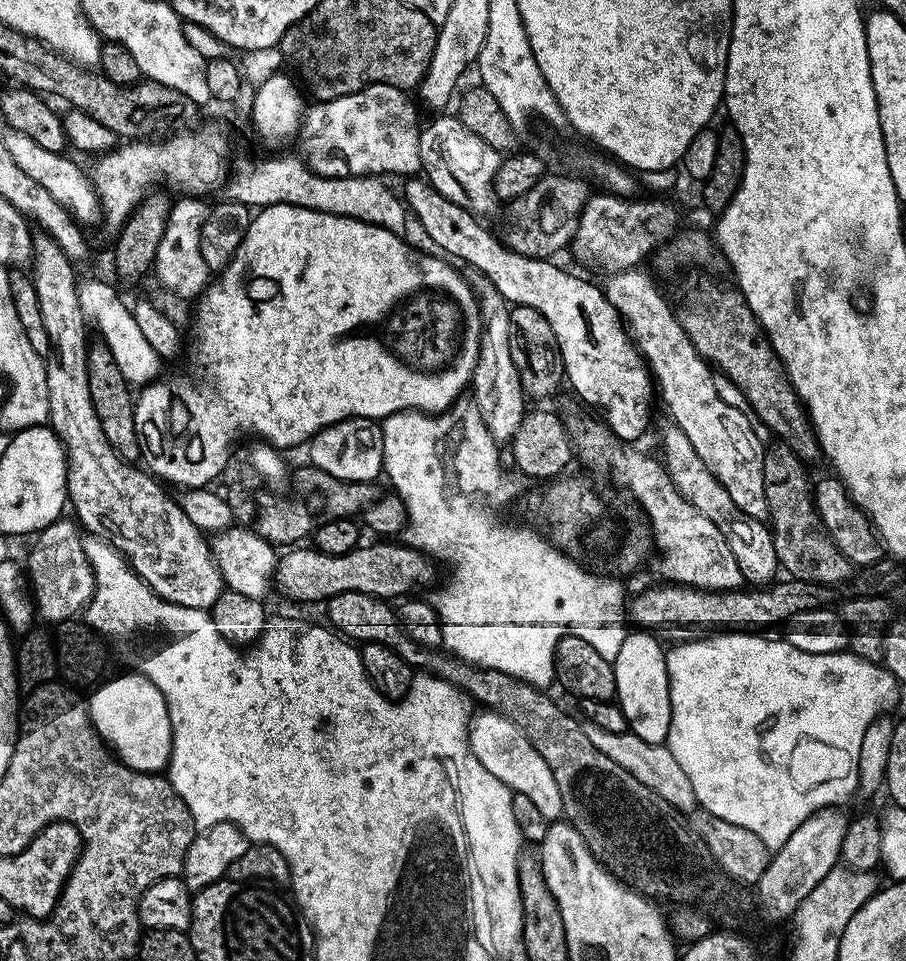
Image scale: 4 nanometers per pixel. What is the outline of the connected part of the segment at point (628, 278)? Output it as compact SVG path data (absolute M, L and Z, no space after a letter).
M635 268L609 275L608 284L603 285L606 298L614 310L618 310L633 344L643 356L658 389L659 399L660 396L664 399L664 408L672 415L671 423L690 438L690 446L698 450L698 458L702 458L710 474L722 482L734 506L738 506L742 514L750 514L750 518L767 521L764 485L766 448L760 445L757 425L745 409L734 409L718 396L713 369L694 350L673 305L671 308L655 282L642 271Z

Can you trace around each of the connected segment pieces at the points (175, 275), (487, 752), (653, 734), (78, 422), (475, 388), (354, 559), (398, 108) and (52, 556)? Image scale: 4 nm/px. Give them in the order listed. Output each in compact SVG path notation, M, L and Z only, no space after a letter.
M181 195L173 203L170 218L166 218L166 230L162 233L162 242L158 242L158 254L152 263L151 271L156 272L157 282L165 288L163 291L185 302L195 301L210 283L210 273L202 259L202 226L209 207L207 199Z
M480 710L480 713L477 716L475 713L474 719L469 723L468 743L472 745L472 753L476 755L478 762L482 762L482 766L486 766L486 770L490 770L490 774L494 774L494 778L503 782L515 795L530 798L530 802L534 802L534 806L538 806L538 810L549 822L559 821L564 816L562 790L558 790L558 782L554 782L554 774L550 770L550 766L546 766L542 754L538 754L538 750L534 750L534 746L530 746L530 738L526 738L526 734L522 730L518 730L518 726L514 726L514 722L510 722L504 716L499 716L497 712Z
M632 630L618 650L618 658L612 661L616 679L615 703L626 714L628 731L633 732L642 742L665 743L670 730L670 686L668 685L668 658L665 645L655 640L648 630Z
M43 232L33 235L30 278L35 286L35 293L38 294L42 322L45 323L45 331L50 339L50 350L46 357L46 390L50 398L48 424L63 443L68 458L68 499L71 511L72 508L76 511L75 519L82 525L85 533L97 536L117 548L129 566L162 599L178 606L210 610L226 591L226 585L205 533L194 526L190 518L186 518L179 503L168 497L169 489L157 477L135 463L128 463L115 452L114 446L102 430L98 413L94 410L87 374L87 352L90 345L88 339L86 340L88 324L82 314L80 286L79 283L76 284L74 268L73 261L51 235Z
M482 275L473 279L473 291L480 301L482 333L480 353L476 369L470 385L471 399L476 401L478 412L486 422L486 430L496 439L497 445L507 445L522 426L522 418L526 411L524 387L518 374L518 366L514 366L514 358L510 354L510 309L507 299L501 295L492 283Z
M376 542L369 548L357 546L341 556L322 553L315 546L296 546L279 557L274 584L292 600L327 602L343 592L361 592L381 598L407 597L415 588L424 588L436 580L437 565L419 547L407 543Z
M371 85L333 101L313 103L305 111L298 133L308 148L333 148L348 163L353 176L404 176L412 178L421 171L420 130L411 95L388 85Z
M63 516L37 533L33 540L35 542L26 563L26 574L37 615L53 624L77 617L92 600L96 589L96 579L89 559L86 558L79 525L71 517Z

